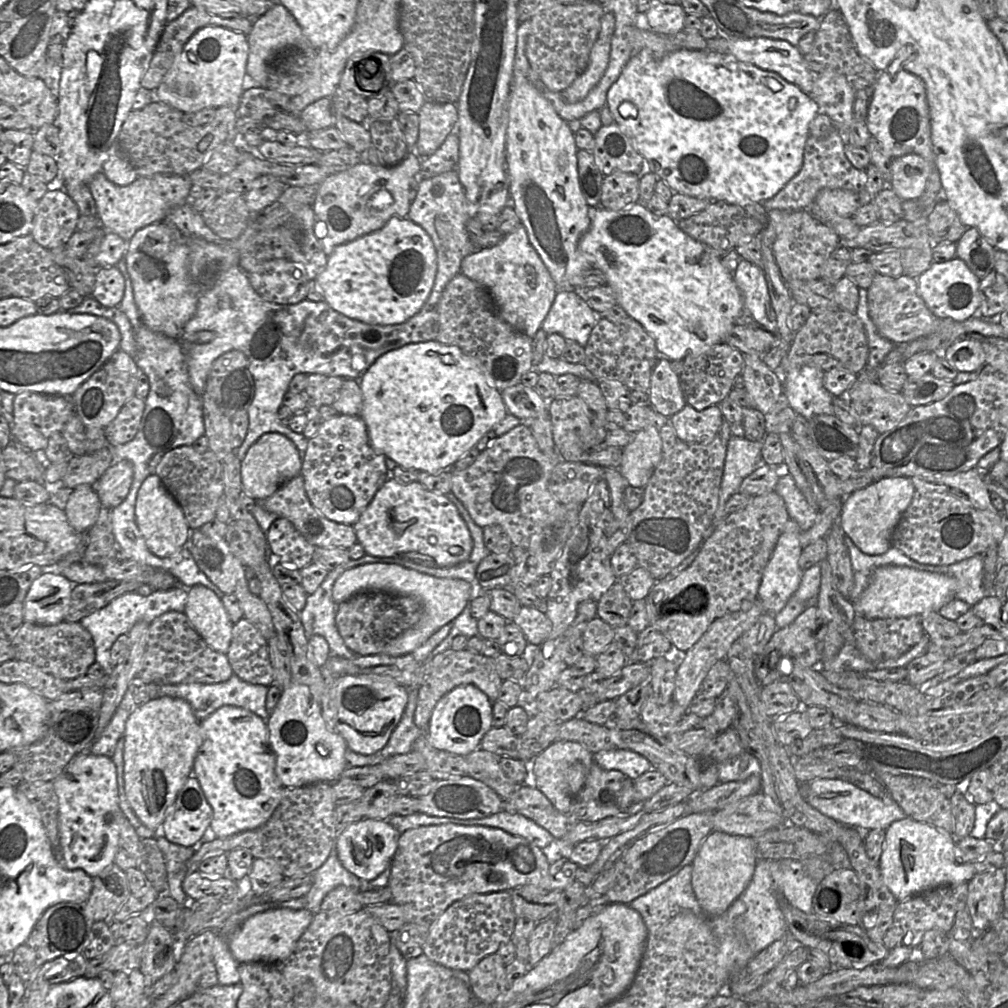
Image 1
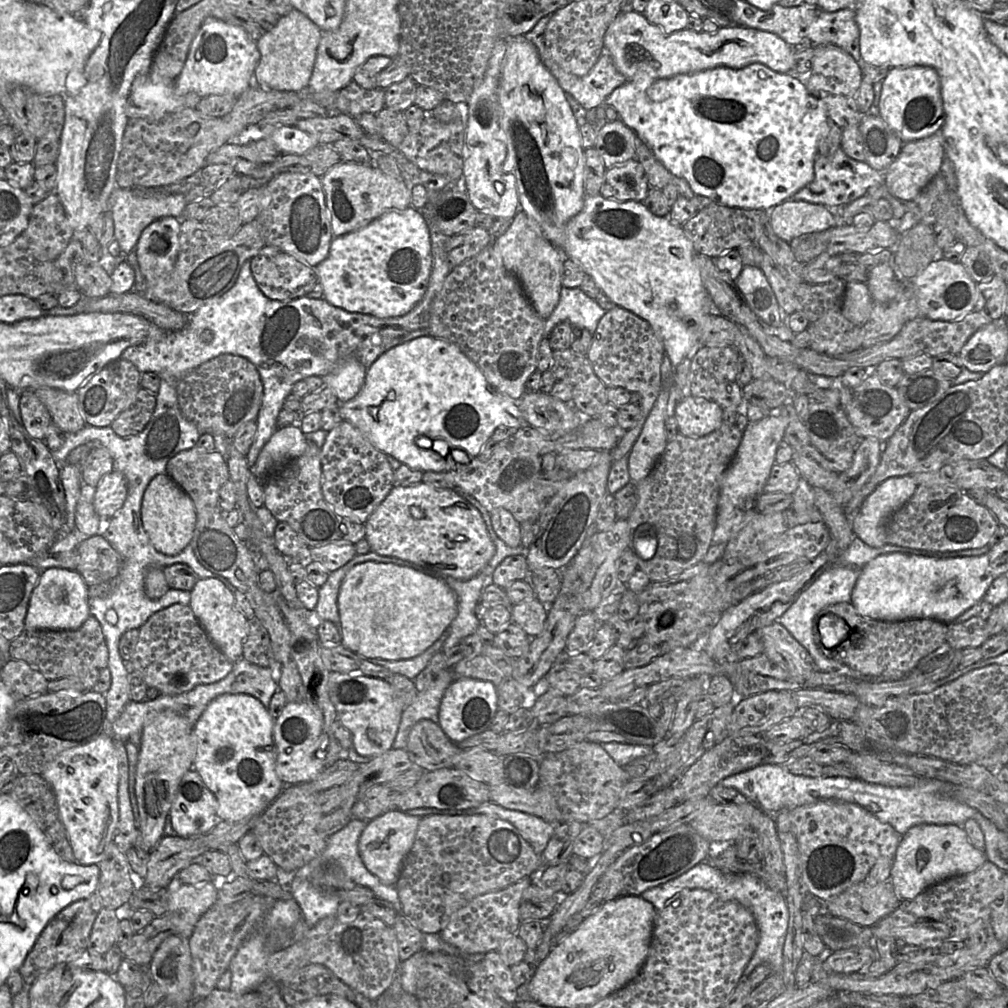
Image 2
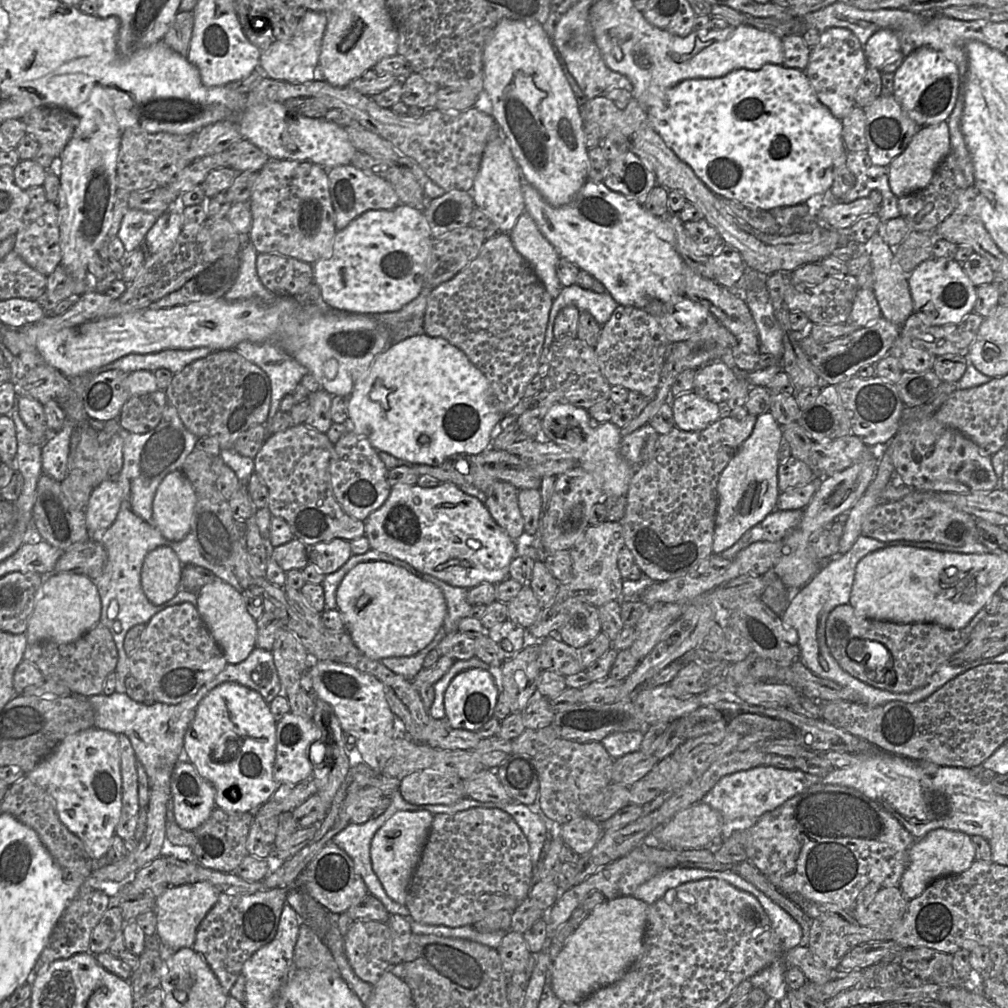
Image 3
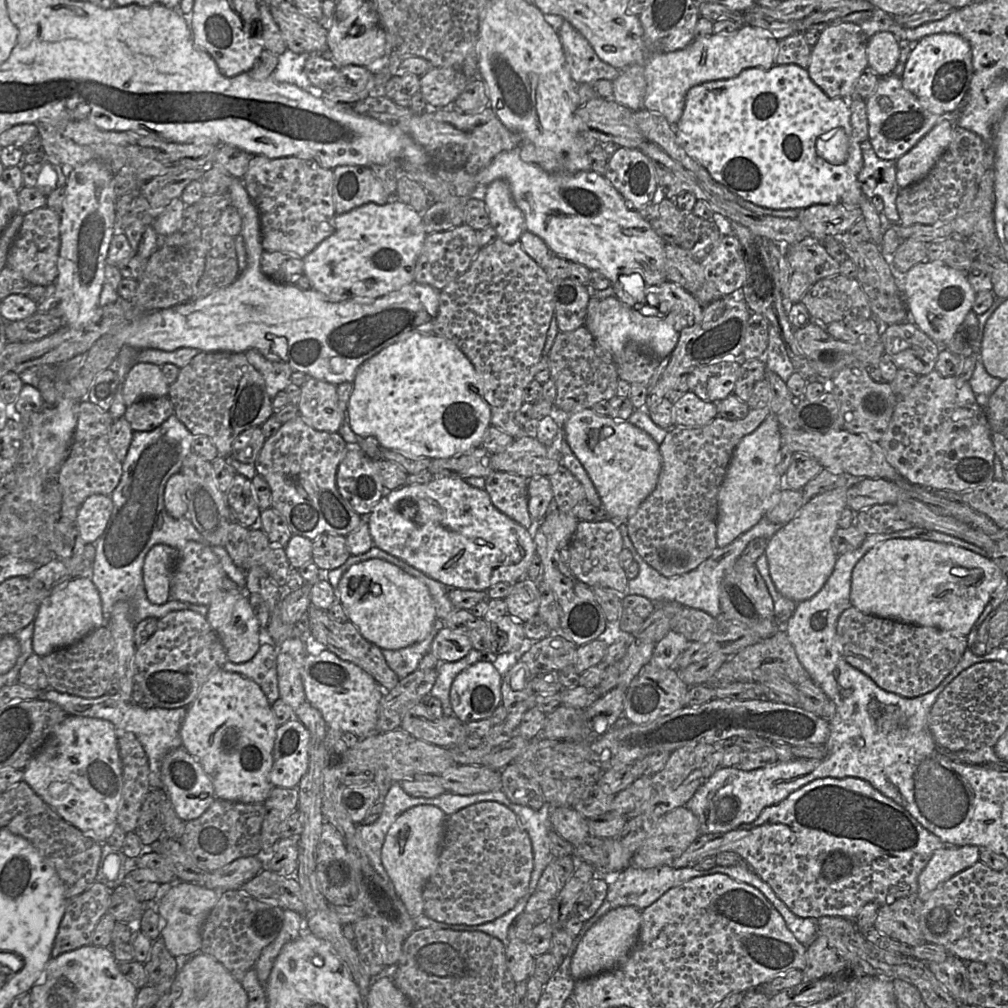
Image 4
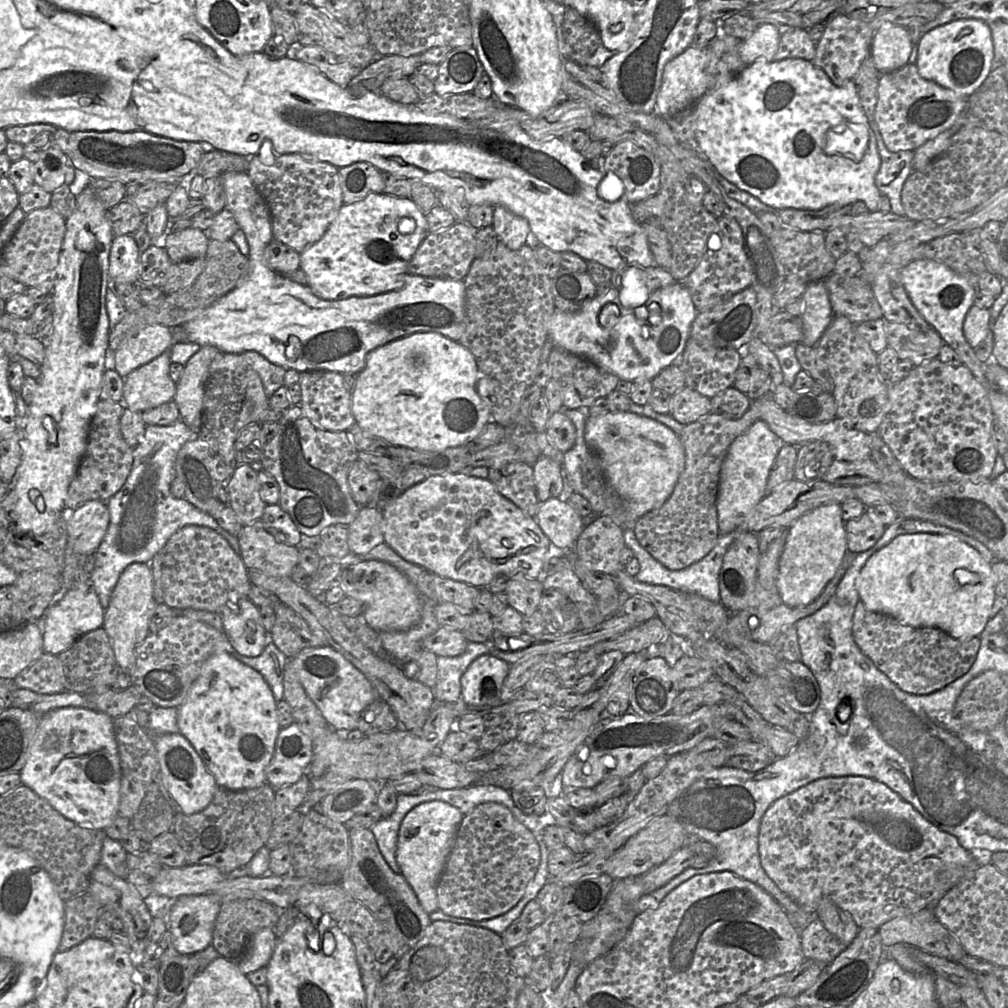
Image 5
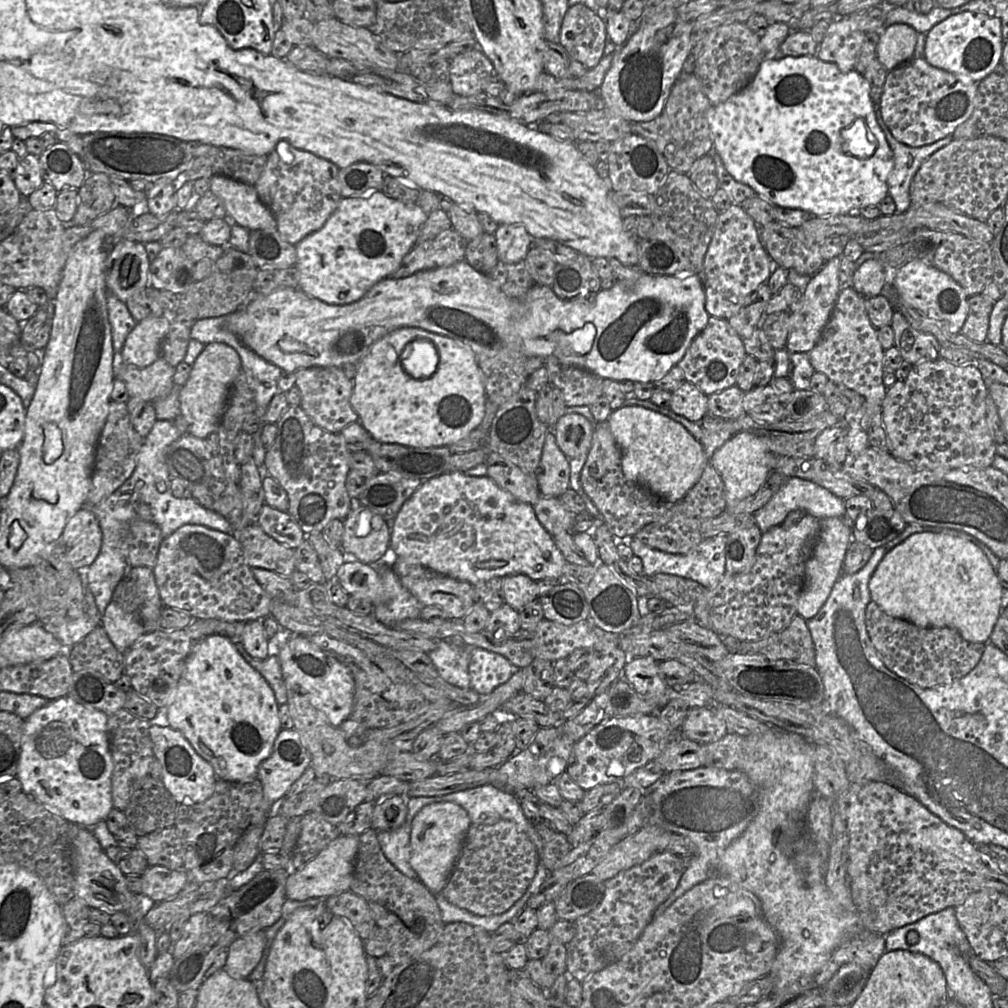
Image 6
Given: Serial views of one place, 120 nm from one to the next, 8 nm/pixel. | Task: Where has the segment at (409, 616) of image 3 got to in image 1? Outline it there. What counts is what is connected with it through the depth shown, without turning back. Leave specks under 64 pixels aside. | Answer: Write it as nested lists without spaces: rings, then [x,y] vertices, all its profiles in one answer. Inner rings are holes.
[[[368,563],[346,570],[335,581],[332,589],[336,605],[353,595],[374,591],[416,599],[421,606],[419,620],[408,630],[390,640],[379,654],[403,656],[425,643],[436,631],[452,622],[475,597],[475,589],[462,579],[437,578],[396,564]]]

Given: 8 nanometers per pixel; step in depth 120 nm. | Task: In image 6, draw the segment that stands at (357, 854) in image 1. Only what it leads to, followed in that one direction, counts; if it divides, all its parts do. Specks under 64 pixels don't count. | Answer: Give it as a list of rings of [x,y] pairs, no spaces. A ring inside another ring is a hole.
[[[436,802],[424,806],[412,822],[410,865],[418,879],[430,892],[442,892],[461,854],[466,834],[472,822],[467,811],[453,802]]]

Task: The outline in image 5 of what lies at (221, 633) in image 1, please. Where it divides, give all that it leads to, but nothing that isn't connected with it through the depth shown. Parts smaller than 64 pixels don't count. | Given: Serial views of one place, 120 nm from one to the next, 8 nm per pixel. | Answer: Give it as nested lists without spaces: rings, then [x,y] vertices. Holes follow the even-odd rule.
[[[241,599],[237,604],[225,605],[220,614],[229,643],[247,657],[258,657],[270,643],[258,609],[249,599]]]

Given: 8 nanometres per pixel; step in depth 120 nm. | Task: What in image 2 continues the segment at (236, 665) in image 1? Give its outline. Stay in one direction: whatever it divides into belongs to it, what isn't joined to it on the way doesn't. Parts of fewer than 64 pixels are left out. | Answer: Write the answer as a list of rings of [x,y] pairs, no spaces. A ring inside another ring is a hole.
[[[257,617],[248,619],[248,633],[243,642],[242,658],[261,667],[270,667],[273,679],[278,682],[282,664],[275,661],[269,633]]]

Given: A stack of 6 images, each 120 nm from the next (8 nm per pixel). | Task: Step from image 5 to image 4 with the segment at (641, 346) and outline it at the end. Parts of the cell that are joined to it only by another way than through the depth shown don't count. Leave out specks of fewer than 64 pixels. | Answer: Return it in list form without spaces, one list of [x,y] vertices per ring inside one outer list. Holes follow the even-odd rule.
[[[610,296],[600,300],[599,305],[593,311],[587,311],[585,323],[587,328],[598,344],[617,358],[628,342],[636,342],[657,358],[670,355],[679,340],[680,333],[666,321],[664,317],[650,316],[647,309],[651,307],[645,304],[639,311],[631,308],[616,296]]]

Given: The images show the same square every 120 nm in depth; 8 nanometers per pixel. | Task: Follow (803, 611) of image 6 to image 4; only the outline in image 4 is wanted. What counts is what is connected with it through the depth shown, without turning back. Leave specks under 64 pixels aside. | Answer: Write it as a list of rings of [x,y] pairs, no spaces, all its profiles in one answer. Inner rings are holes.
[[[838,487],[814,496],[769,540],[765,554],[777,590],[796,603],[810,599],[824,586],[833,572],[838,554],[832,544],[839,517],[846,504],[848,488]]]

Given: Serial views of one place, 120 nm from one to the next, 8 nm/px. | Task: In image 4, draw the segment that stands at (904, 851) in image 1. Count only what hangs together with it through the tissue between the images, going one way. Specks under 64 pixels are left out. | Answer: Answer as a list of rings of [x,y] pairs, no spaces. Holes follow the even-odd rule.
[[[951,846],[936,850],[918,877],[917,897],[924,902],[935,888],[979,861],[977,846]]]

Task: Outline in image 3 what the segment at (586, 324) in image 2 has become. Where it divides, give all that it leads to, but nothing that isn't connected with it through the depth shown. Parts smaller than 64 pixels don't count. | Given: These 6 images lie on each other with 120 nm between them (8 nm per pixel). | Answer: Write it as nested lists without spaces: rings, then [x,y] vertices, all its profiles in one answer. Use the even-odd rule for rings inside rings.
[[[573,284],[562,287],[558,297],[553,301],[549,313],[549,320],[545,334],[543,347],[549,348],[554,342],[554,323],[558,313],[566,306],[573,305],[577,309],[589,312],[603,326],[612,316],[619,304],[609,292],[596,293]]]

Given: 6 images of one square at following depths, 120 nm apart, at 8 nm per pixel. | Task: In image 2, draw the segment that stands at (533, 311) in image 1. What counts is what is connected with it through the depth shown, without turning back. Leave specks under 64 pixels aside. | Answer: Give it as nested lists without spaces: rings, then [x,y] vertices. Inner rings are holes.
[[[518,211],[508,230],[492,241],[508,272],[513,274],[536,313],[546,320],[556,308],[562,288],[564,251],[550,242],[538,224],[524,211]]]

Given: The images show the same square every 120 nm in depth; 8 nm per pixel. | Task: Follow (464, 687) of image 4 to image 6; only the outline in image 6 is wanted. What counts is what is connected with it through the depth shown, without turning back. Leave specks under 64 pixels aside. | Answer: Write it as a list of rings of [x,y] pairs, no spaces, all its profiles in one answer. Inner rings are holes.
[[[475,647],[469,664],[470,688],[478,694],[490,695],[506,683],[516,667],[504,656]]]

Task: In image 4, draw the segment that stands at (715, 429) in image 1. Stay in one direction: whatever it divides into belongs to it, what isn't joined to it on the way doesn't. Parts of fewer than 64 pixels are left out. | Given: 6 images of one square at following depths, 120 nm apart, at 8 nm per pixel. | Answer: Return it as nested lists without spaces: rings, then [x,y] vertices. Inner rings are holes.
[[[687,391],[675,399],[674,424],[690,428],[701,427],[717,417],[716,403],[699,398],[692,391]]]

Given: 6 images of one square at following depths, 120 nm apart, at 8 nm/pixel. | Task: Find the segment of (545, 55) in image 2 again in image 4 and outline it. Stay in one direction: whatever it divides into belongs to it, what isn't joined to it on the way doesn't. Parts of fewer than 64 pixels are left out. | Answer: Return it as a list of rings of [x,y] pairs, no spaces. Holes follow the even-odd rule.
[[[545,14],[544,18],[558,34],[575,83],[593,85],[598,80],[613,81],[619,76],[619,70],[601,61],[586,38],[568,21],[553,14]]]

